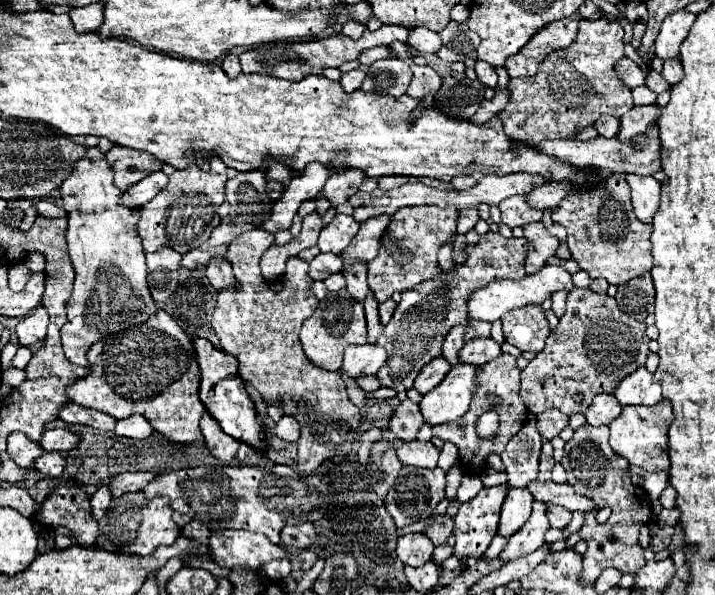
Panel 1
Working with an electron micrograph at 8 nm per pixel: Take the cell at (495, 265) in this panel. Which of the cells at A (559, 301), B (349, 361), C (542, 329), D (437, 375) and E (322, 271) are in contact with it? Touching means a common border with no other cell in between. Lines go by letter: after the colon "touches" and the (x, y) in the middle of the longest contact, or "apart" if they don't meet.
A: apart
B: touches (385, 358)
C: apart
D: touches (422, 368)
E: apart

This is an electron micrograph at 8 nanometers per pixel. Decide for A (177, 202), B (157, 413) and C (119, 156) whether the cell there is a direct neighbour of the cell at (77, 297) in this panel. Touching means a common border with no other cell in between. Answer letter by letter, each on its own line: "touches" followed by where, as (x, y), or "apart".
A: touches (136, 231)
B: touches (125, 328)
C: touches (112, 172)

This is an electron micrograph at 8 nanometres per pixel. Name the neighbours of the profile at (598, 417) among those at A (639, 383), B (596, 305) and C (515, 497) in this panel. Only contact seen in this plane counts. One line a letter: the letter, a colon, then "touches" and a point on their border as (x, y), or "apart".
A: touches (617, 399)
B: touches (595, 396)
C: apart

